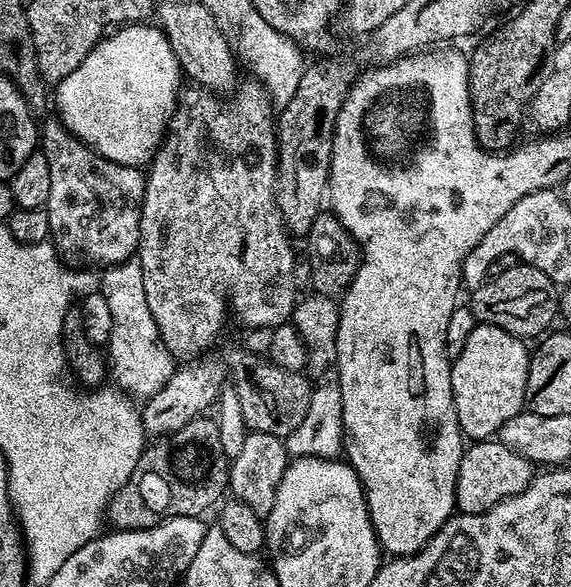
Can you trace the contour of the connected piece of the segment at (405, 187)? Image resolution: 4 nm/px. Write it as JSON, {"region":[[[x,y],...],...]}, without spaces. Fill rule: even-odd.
{"region":[[[442,50],[439,54],[426,54],[430,52],[418,52],[413,56],[403,57],[401,60],[395,61],[391,70],[370,70],[367,74],[362,74],[346,91],[346,97],[342,99],[342,107],[338,113],[338,128],[334,136],[332,144],[332,152],[330,153],[330,180],[328,183],[329,201],[334,201],[332,206],[333,213],[338,215],[338,219],[344,224],[344,228],[353,236],[354,241],[358,243],[360,251],[360,261],[358,263],[358,271],[356,276],[350,282],[350,287],[344,291],[344,297],[340,302],[342,315],[340,316],[340,324],[338,325],[338,361],[336,363],[336,374],[338,370],[338,378],[336,384],[342,393],[342,428],[344,431],[344,458],[354,467],[358,473],[358,478],[362,482],[362,488],[366,495],[366,507],[370,509],[370,519],[374,525],[374,531],[378,537],[378,544],[383,551],[390,556],[405,556],[415,554],[424,544],[428,544],[428,540],[432,540],[432,536],[436,536],[438,529],[444,525],[449,518],[455,513],[456,503],[454,501],[454,492],[456,488],[456,476],[458,475],[458,465],[462,459],[462,451],[464,449],[464,435],[460,427],[458,427],[458,417],[456,416],[456,408],[454,407],[454,393],[452,392],[452,376],[450,375],[451,361],[444,358],[444,332],[448,328],[448,316],[452,309],[452,301],[460,291],[460,279],[462,277],[462,261],[468,256],[468,252],[472,248],[476,248],[476,244],[480,244],[480,240],[484,240],[484,232],[488,232],[488,228],[492,224],[496,224],[496,220],[500,216],[504,216],[504,212],[508,212],[508,208],[512,208],[512,204],[516,204],[516,200],[520,200],[526,194],[530,194],[533,190],[539,189],[543,185],[542,174],[538,169],[542,166],[542,158],[538,154],[510,154],[511,152],[484,152],[482,147],[478,145],[478,137],[474,135],[474,107],[468,104],[468,83],[470,81],[470,68],[465,57],[457,58],[450,50]],[[410,93],[414,98],[386,98],[389,94],[406,94]]]}

